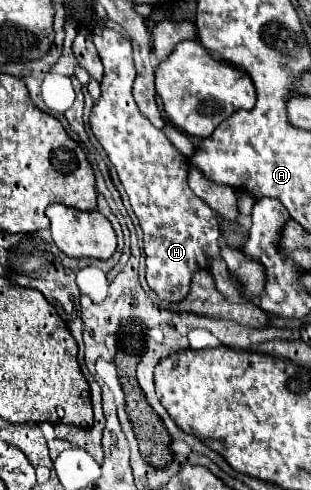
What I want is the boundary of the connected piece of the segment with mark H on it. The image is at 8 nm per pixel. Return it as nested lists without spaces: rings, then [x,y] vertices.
[[[96,29],[94,45],[104,65],[104,79],[100,83],[102,97],[96,101],[90,115],[92,133],[116,167],[144,231],[146,281],[150,289],[164,301],[182,301],[188,295],[194,271],[206,269],[208,257],[220,259],[218,219],[214,211],[188,187],[186,157],[160,129],[152,127],[136,107],[132,97],[132,83],[136,77],[132,43],[114,29]]]

